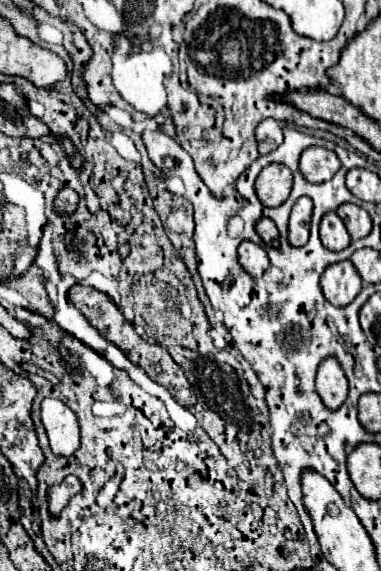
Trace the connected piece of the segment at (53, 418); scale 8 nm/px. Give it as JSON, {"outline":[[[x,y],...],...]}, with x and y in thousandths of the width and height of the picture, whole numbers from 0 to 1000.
{"outline":[[[123,695],[108,706],[108,737],[129,762],[139,793],[186,797],[213,779],[213,748],[197,723],[155,699]]]}

